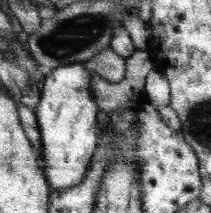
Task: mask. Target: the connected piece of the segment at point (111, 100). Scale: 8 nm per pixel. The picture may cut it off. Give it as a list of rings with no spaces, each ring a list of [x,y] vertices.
[[[137,50],[129,60],[126,79],[120,83],[104,81],[100,75],[92,72],[92,90],[99,107],[107,114],[125,110],[137,104],[143,94],[148,74],[156,67],[149,51]]]

